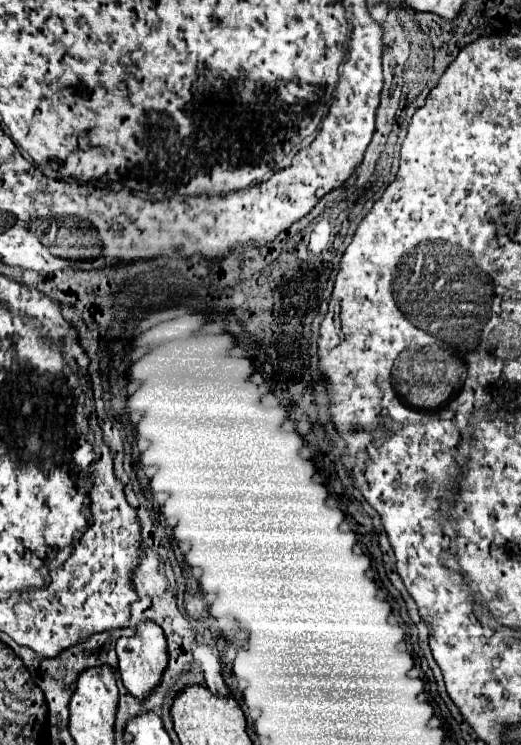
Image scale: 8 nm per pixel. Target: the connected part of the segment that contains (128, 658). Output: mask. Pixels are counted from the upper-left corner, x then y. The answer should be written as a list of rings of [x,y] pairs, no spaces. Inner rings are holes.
[[[152,620],[140,622],[134,636],[120,638],[116,642],[116,654],[118,654],[118,672],[126,690],[136,698],[144,698],[160,682],[160,676],[168,662],[166,638],[164,638],[162,628]]]

